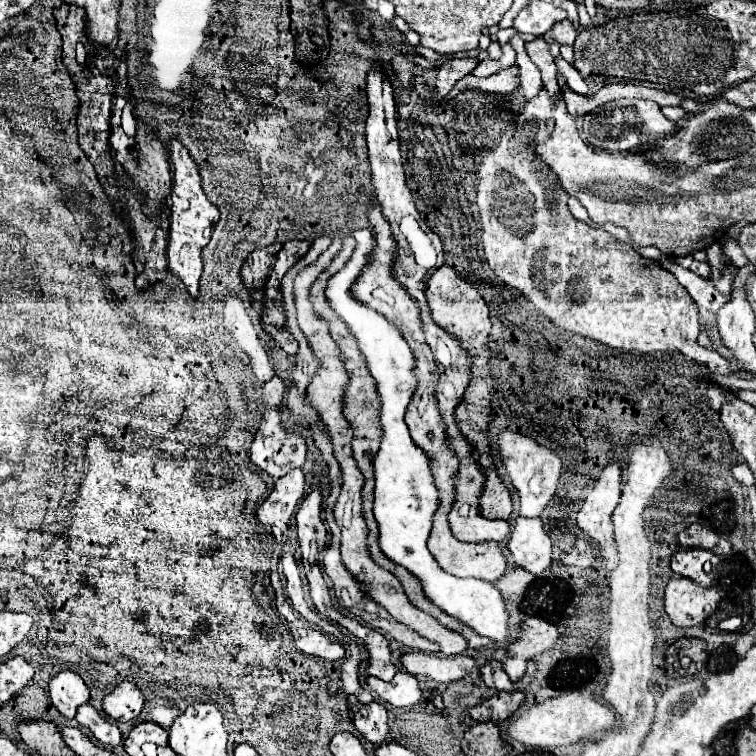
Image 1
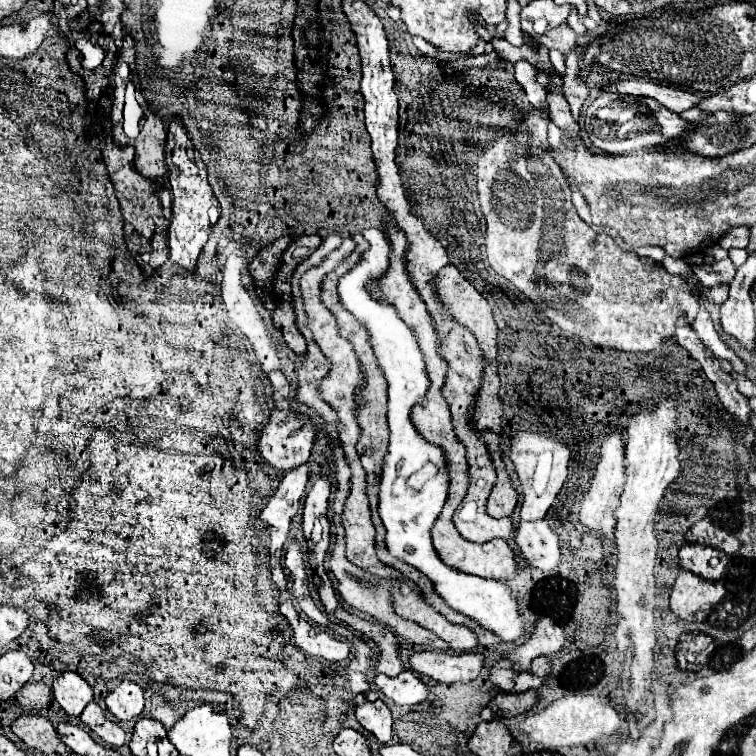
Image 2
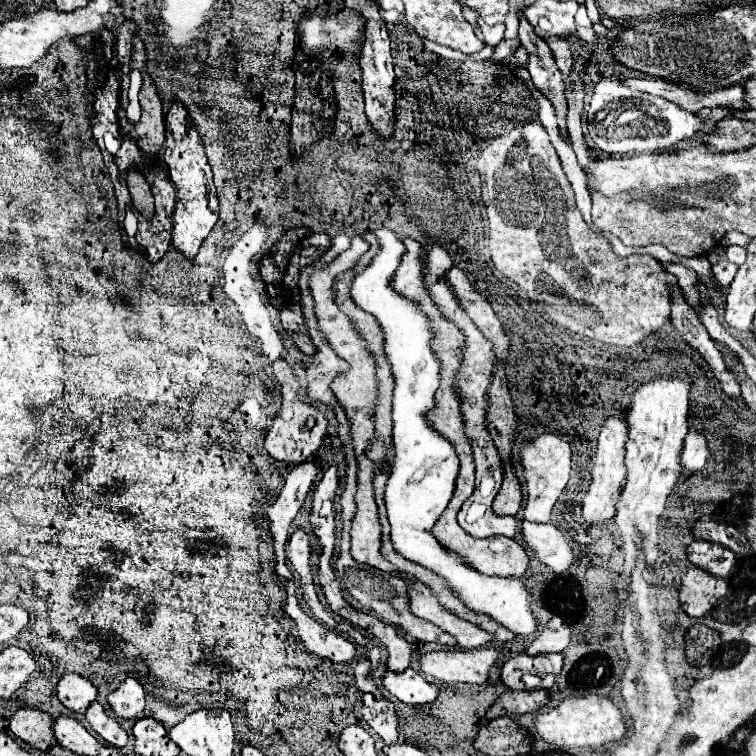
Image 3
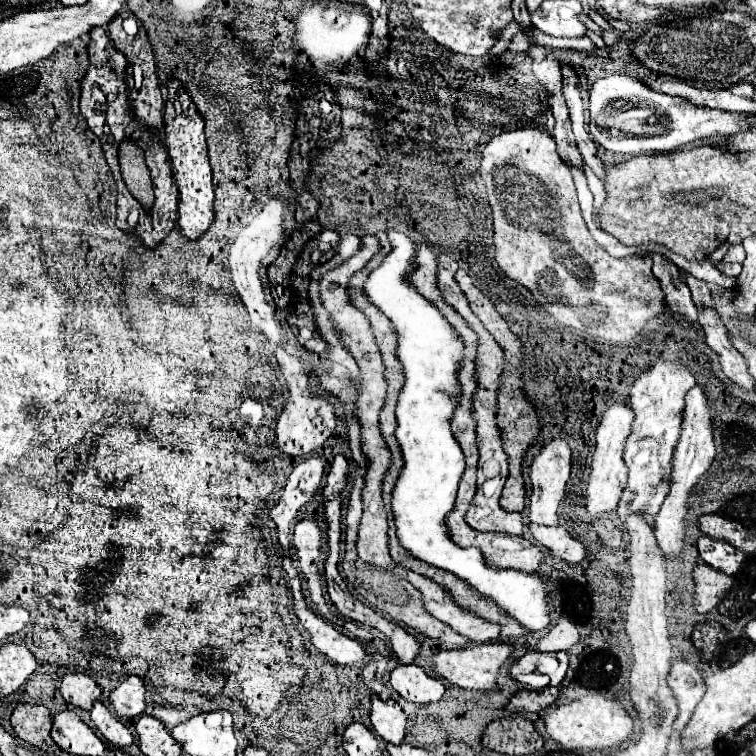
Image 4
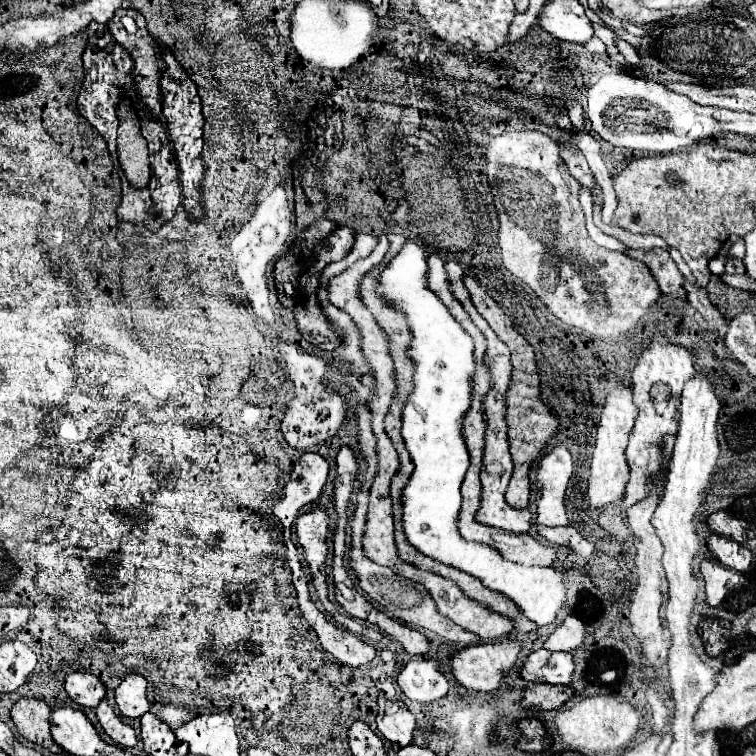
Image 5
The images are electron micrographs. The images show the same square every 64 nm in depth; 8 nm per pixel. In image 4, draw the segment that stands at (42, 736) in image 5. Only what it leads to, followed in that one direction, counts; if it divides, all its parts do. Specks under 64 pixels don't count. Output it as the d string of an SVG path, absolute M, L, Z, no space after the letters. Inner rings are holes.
M20 704L12 712L12 728L18 738L24 742L44 750L54 752L54 740L50 736L52 728L52 716L46 706L32 706L32 704Z

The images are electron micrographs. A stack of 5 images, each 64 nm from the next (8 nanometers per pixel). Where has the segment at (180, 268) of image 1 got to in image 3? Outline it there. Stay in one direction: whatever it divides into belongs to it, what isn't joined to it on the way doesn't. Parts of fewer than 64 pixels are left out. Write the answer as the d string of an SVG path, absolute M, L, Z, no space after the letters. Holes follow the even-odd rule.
M172 102L166 116L166 148L162 162L168 168L168 178L176 188L176 208L174 208L174 226L172 226L172 246L186 260L194 260L202 242L210 234L212 226L218 220L218 198L212 184L212 170L206 160L202 140L190 122L186 108L180 102Z

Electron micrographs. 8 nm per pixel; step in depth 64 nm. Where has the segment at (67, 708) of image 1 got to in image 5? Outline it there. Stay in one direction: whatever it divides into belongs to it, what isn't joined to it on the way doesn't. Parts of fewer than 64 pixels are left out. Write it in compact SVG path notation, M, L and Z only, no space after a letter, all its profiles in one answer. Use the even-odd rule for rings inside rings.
M86 672L68 674L64 678L64 690L68 692L72 702L86 706L86 708L98 706L98 702L104 700L104 696L106 696L104 684L96 676L86 674Z

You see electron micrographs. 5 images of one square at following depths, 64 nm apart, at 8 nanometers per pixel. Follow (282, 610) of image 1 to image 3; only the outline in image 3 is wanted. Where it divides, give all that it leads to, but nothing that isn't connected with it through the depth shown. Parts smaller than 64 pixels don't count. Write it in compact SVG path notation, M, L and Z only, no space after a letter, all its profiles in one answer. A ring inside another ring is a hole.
M286 580L284 616L290 616L290 620L298 624L298 636L302 636L302 644L310 648L314 658L324 658L332 662L350 662L356 656L356 648L350 640L328 630L324 624L316 622L312 616L302 612L296 598L294 580ZM336 656L340 656L340 660Z

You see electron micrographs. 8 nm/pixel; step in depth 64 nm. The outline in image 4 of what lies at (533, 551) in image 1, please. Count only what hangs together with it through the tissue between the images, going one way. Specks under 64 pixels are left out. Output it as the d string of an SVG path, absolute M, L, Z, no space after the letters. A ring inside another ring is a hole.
M528 524L528 528L534 544L546 548L556 560L562 560L566 564L578 564L586 558L586 550L582 550L582 544L574 544L572 536L562 526Z

